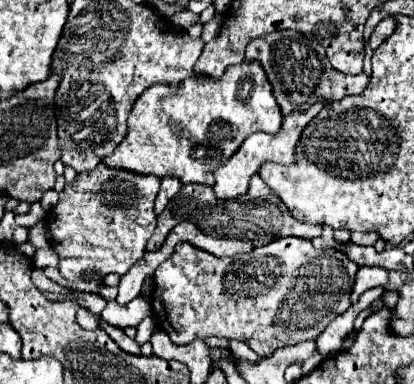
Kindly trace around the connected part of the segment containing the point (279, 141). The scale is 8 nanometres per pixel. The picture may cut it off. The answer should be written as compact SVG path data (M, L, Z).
M314 104L308 112L304 114L292 114L288 116L288 120L284 120L280 134L276 136L268 136L264 132L256 132L252 136L248 136L248 140L244 140L244 144L240 146L240 150L236 152L236 156L232 156L232 160L228 160L222 168L216 170L216 184L214 184L214 192L220 198L238 198L244 196L248 192L250 186L250 178L254 174L258 174L258 168L264 162L278 162L278 164L294 164L296 162L296 144L300 140L302 130L310 124L310 120L324 108L324 104Z

